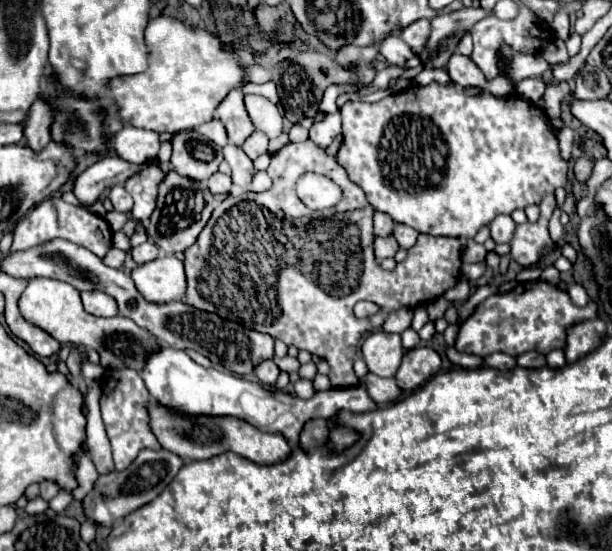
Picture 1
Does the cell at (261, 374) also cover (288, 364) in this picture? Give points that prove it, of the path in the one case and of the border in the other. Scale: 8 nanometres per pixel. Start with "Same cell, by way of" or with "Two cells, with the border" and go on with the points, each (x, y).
Two cells, with the border (272, 359), (273, 362), (278, 366), (279, 370), (281, 370), (281, 372)

